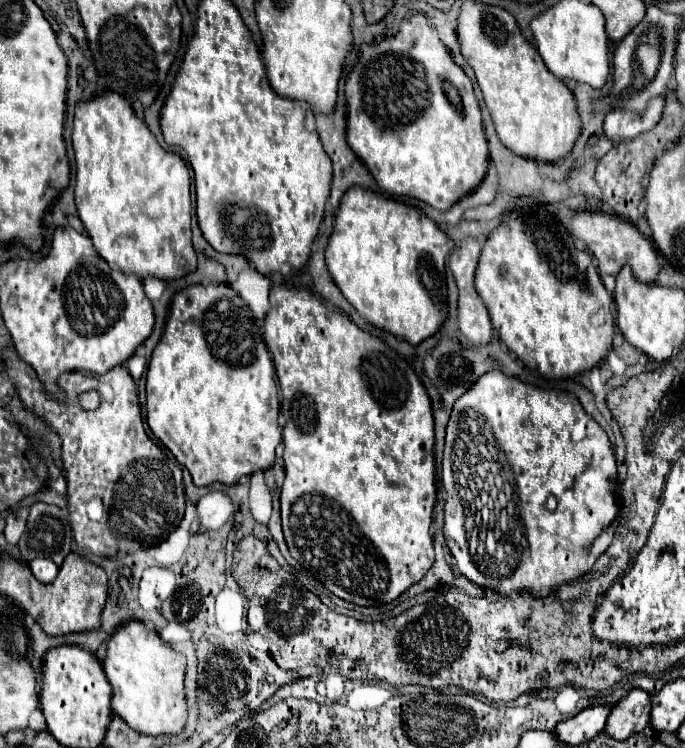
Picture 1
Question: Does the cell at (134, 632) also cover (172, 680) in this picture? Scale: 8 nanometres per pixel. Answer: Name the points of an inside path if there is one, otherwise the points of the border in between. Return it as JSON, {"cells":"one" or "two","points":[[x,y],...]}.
{"cells":"one","points":[[161,683]]}

